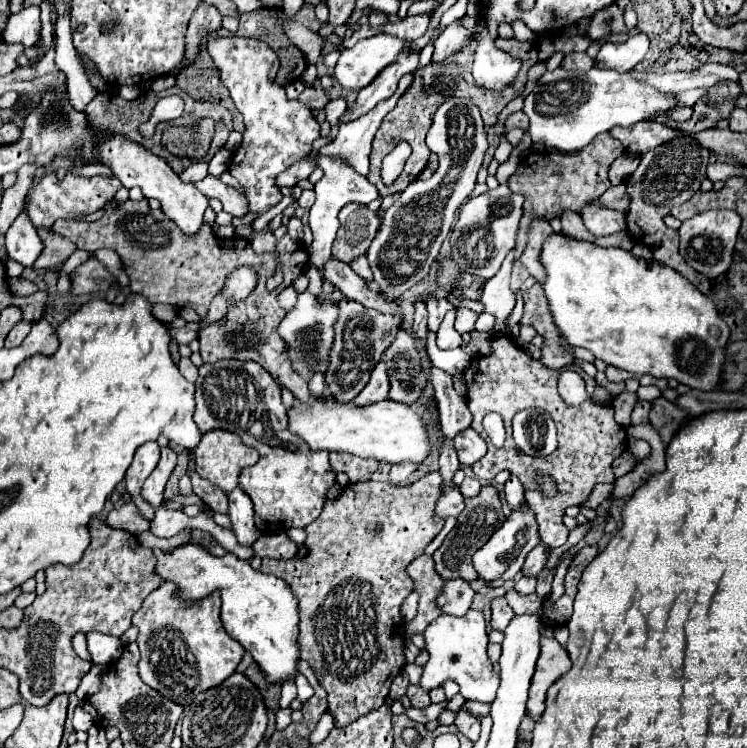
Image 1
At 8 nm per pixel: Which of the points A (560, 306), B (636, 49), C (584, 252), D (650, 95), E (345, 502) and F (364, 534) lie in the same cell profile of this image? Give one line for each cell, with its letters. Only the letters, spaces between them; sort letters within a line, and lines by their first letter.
A C
B
D
E F

